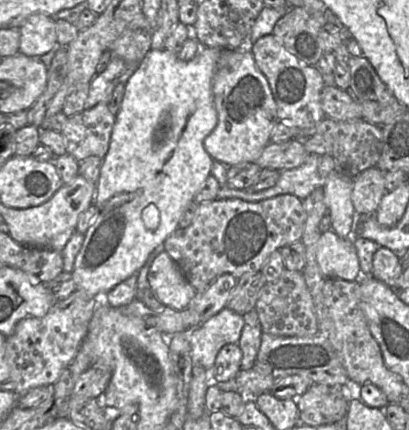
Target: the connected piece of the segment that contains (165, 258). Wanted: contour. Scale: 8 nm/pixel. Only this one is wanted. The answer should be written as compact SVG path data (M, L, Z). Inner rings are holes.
M165 251L153 260L147 279L157 299L166 307L175 310L186 309L197 293Z

